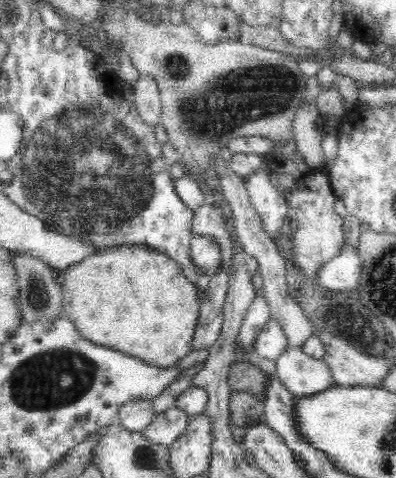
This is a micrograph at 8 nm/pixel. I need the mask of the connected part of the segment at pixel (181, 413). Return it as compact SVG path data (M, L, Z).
M174 406L156 413L152 422L142 431L150 442L170 445L186 430L190 419L186 411Z

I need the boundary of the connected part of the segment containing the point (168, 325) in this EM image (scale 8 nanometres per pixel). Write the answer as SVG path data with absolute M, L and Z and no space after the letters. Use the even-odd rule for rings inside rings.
M144 245L106 247L64 270L63 313L76 325L80 335L95 344L110 346L128 356L165 369L172 367L192 349L201 302L198 289L181 275L181 267L167 254Z

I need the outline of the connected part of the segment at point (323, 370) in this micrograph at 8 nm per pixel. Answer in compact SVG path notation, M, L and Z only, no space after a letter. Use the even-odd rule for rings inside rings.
M287 347L275 362L277 378L296 397L336 385L328 363L306 355L301 347Z

